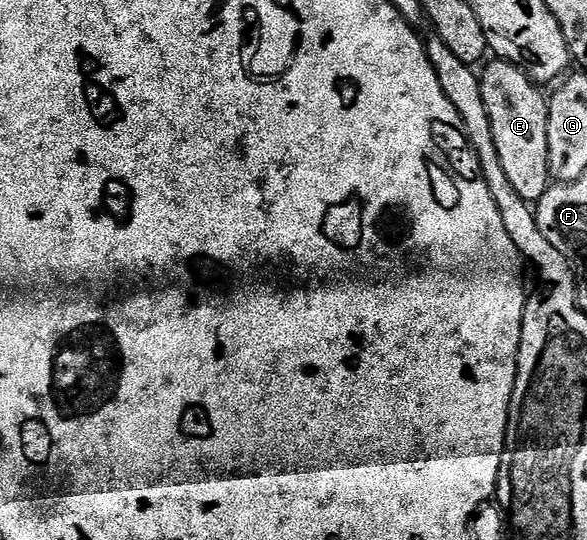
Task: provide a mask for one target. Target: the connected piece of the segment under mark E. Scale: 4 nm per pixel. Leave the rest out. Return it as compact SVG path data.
M493 60L484 71L480 71L481 95L483 104L487 104L487 116L491 116L491 136L495 136L495 148L499 151L499 161L503 163L503 172L507 180L523 200L536 204L550 188L551 179L548 170L547 120L548 106L546 95L541 95L538 83L532 82L515 64Z

